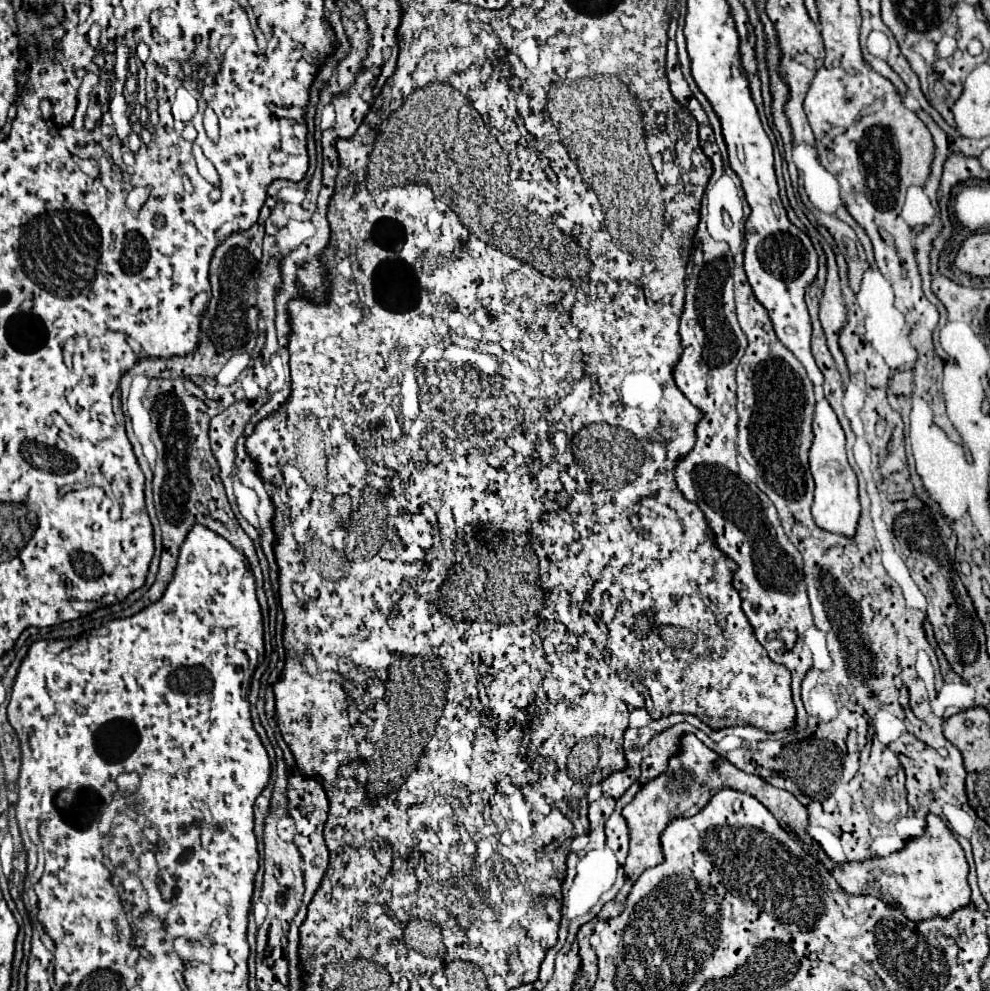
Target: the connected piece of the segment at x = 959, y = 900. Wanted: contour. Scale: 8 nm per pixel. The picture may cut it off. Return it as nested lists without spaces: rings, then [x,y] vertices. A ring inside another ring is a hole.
[[[930,814],[926,832],[920,838],[910,840],[900,852],[894,852],[886,858],[834,866],[824,852],[818,852],[818,848],[818,844],[810,846],[808,852],[814,854],[814,858],[832,872],[844,892],[876,896],[882,902],[900,908],[902,914],[912,922],[922,922],[934,916],[948,918],[952,912],[970,904],[970,886],[966,882],[968,864],[964,858],[964,850],[940,816]]]

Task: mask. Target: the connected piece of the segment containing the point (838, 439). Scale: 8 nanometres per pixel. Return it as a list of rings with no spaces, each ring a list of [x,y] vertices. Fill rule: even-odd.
[[[816,406],[814,416],[814,444],[810,448],[810,470],[816,482],[816,494],[812,504],[812,516],[818,528],[852,538],[856,534],[858,518],[860,518],[860,502],[858,502],[858,480],[852,466],[846,460],[846,436],[836,418],[836,412],[826,406]]]

